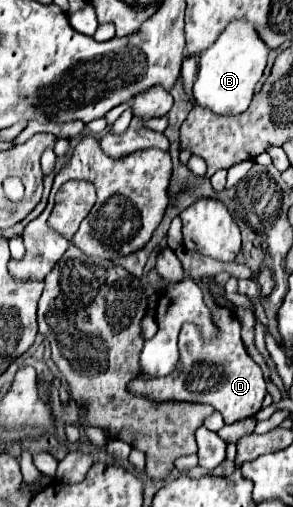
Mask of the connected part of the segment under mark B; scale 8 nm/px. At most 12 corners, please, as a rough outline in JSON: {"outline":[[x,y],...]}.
{"outline":[[232,20],[200,54],[194,102],[244,112],[270,48]]}

